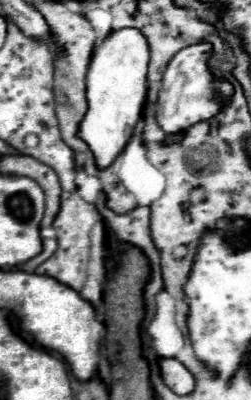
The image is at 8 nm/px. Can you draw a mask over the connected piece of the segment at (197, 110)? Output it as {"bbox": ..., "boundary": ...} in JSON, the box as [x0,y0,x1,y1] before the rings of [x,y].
{"bbox":[155,42,235,134],"boundary":[[[209,42],[191,44],[183,50],[179,50],[171,58],[171,62],[163,74],[165,84],[161,84],[157,102],[155,102],[155,118],[157,118],[159,126],[165,130],[165,134],[185,132],[193,124],[217,116],[221,112],[221,108],[229,104],[229,100],[235,92],[233,84],[225,78],[217,78],[209,70],[211,58],[213,58],[213,46]]]}

